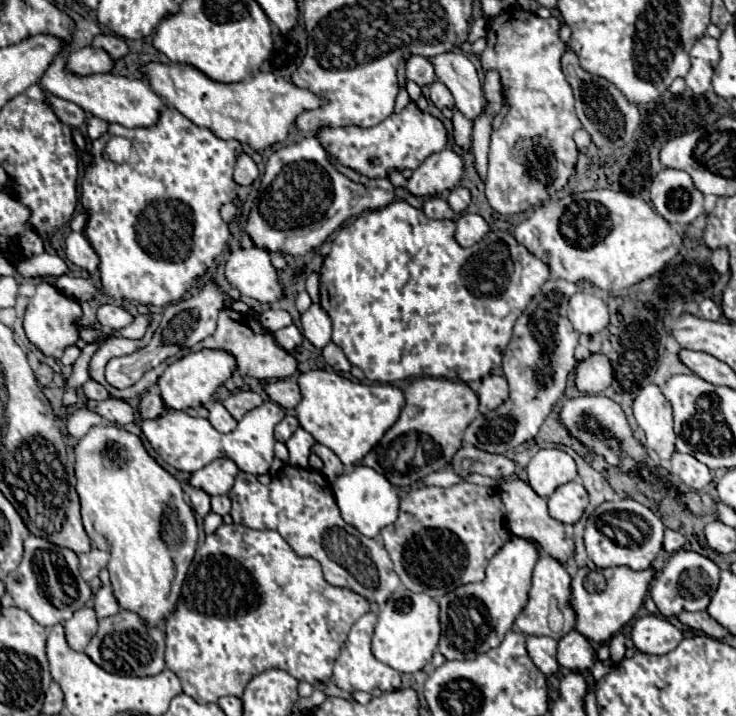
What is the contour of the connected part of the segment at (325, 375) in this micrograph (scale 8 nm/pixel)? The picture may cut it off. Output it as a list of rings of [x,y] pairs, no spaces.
[[[311,370],[301,374],[297,382],[301,388],[301,402],[295,412],[301,428],[307,430],[319,444],[331,448],[347,470],[359,464],[373,450],[385,432],[399,420],[405,404],[403,392],[397,386],[351,382],[337,372]]]

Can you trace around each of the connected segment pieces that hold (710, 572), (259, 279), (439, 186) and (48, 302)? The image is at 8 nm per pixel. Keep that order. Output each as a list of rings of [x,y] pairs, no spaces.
[[[679,550],[671,556],[671,560],[663,568],[663,572],[653,582],[651,598],[665,618],[675,618],[683,610],[685,612],[705,610],[711,596],[717,590],[717,584],[719,584],[719,566],[715,562],[711,562],[709,558],[705,558],[697,552]]]
[[[249,248],[233,252],[227,260],[225,276],[243,296],[255,298],[263,304],[273,304],[285,296],[285,288],[267,250]]]
[[[453,150],[431,154],[407,180],[407,190],[413,196],[439,196],[455,188],[463,174],[463,162]]]
[[[41,282],[33,298],[29,298],[29,306],[23,318],[23,328],[27,338],[49,358],[59,360],[65,348],[73,346],[79,340],[79,320],[81,320],[81,306],[77,300],[65,296],[55,286]]]

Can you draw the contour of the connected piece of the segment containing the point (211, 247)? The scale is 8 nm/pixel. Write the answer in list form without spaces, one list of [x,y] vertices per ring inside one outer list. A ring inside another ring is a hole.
[[[165,106],[155,126],[149,126],[149,128],[123,128],[121,124],[111,124],[109,132],[93,142],[89,154],[91,154],[91,164],[85,166],[83,180],[81,180],[81,206],[87,212],[85,236],[87,236],[89,244],[95,248],[95,252],[101,258],[101,262],[99,262],[99,280],[101,280],[105,292],[109,296],[113,296],[113,298],[135,300],[135,302],[141,302],[141,304],[147,304],[147,306],[167,306],[171,302],[177,302],[197,282],[197,278],[213,264],[215,256],[221,254],[225,242],[229,240],[229,228],[221,220],[219,208],[225,202],[231,202],[231,200],[237,198],[237,184],[233,180],[233,168],[235,168],[235,162],[237,162],[237,158],[241,154],[241,144],[237,140],[221,140],[221,138],[217,138],[211,130],[195,126],[179,110],[175,110],[171,106]],[[111,136],[125,136],[127,140],[131,140],[133,154],[131,154],[131,158],[125,164],[115,164],[115,162],[103,158],[103,148],[105,148],[105,144],[107,144],[107,140]]]

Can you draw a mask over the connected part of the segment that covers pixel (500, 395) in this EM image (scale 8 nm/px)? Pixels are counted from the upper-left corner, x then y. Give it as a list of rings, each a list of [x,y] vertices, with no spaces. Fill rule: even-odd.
[[[503,376],[483,378],[477,396],[479,396],[479,412],[487,414],[497,406],[501,406],[505,400],[509,400],[509,384]]]

